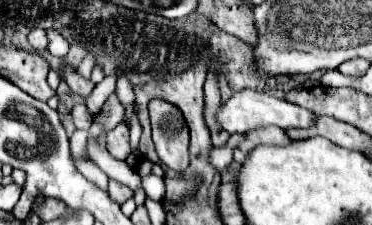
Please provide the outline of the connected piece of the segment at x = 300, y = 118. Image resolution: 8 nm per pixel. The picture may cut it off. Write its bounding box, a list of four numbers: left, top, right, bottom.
[215,88,315,134]

